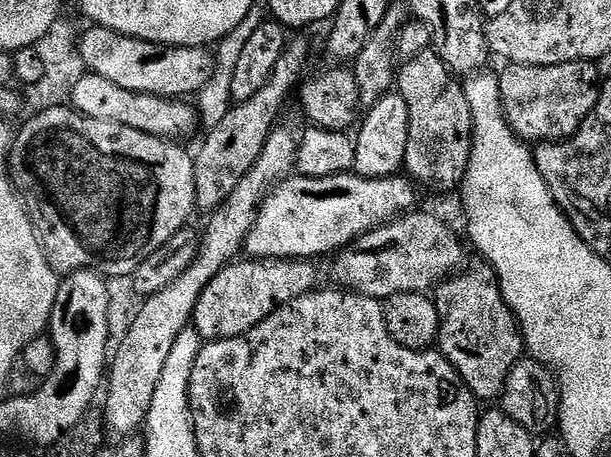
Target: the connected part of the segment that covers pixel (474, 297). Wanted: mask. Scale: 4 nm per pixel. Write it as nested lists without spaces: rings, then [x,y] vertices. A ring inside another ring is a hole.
[[[474,273],[468,274],[467,277],[462,276],[451,276],[437,290],[438,317],[442,321],[438,328],[437,344],[440,346],[442,356],[447,357],[454,364],[454,370],[462,376],[463,383],[474,392],[475,398],[485,403],[493,397],[494,400],[501,398],[502,386],[506,384],[512,367],[523,360],[524,342],[522,331],[518,328],[518,320],[514,318],[514,312],[503,303],[502,290],[497,284],[493,280],[485,281]]]

